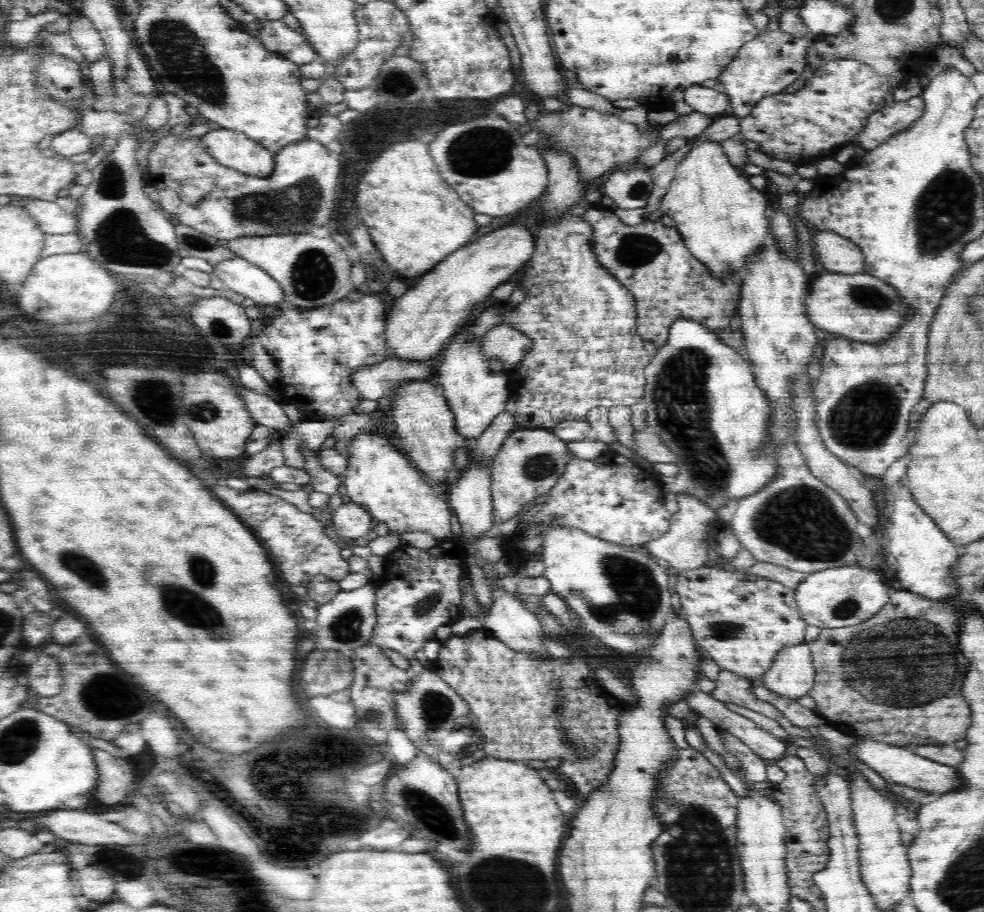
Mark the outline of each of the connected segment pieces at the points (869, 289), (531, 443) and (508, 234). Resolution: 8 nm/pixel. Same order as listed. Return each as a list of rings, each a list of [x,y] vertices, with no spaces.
[[[828,270],[812,278],[805,308],[815,328],[870,345],[892,339],[903,328],[908,312],[900,294],[884,280],[864,272],[838,275]]]
[[[516,428],[510,433],[492,463],[491,495],[493,519],[496,523],[506,522],[522,512],[525,504],[541,499],[566,472],[568,462],[575,458],[567,442],[558,438],[551,430],[542,428]]]
[[[512,221],[503,224],[499,229],[490,231],[480,240],[472,240],[468,245],[452,252],[428,273],[420,282],[396,300],[386,320],[385,340],[392,348],[393,358],[398,360],[432,360],[443,352],[442,346],[458,332],[461,325],[468,320],[476,304],[491,296],[494,288],[505,283],[516,272],[522,269],[535,251],[535,238],[530,229],[522,225],[512,225]]]

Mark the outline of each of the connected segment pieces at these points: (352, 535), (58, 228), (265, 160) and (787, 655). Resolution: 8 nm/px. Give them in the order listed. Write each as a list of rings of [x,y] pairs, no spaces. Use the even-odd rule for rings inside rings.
[[[342,503],[333,513],[332,524],[336,536],[342,542],[361,543],[364,536],[372,530],[373,518],[368,511],[359,504]]]
[[[31,199],[23,207],[44,234],[68,234],[78,230],[75,209],[63,208],[56,201]]]
[[[221,128],[206,133],[201,138],[201,147],[208,151],[210,156],[214,157],[216,162],[234,168],[244,174],[267,177],[275,167],[275,155],[255,140],[248,138],[244,133],[236,132],[230,129]]]
[[[807,643],[784,647],[763,674],[763,686],[776,695],[797,700],[806,696],[815,679],[815,668]]]

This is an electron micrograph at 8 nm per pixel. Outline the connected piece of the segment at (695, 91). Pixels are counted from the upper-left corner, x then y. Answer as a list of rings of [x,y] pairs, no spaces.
[[[703,85],[687,86],[684,90],[684,100],[694,111],[719,116],[730,110],[730,97],[715,89]]]

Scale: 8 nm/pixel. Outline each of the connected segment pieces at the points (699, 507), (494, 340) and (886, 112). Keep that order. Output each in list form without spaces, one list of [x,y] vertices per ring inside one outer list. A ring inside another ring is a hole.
[[[684,492],[677,493],[676,499],[679,509],[672,516],[672,524],[670,524],[668,532],[644,545],[644,548],[654,558],[664,564],[668,576],[682,574],[684,570],[694,570],[694,568],[702,568],[702,566],[713,564],[711,561],[713,555],[706,538],[708,531],[718,524],[716,510],[712,509],[706,501]]]
[[[505,323],[492,328],[483,336],[482,342],[482,353],[488,360],[501,360],[504,372],[516,368],[533,344],[520,330]]]
[[[921,95],[884,107],[867,118],[865,127],[853,139],[852,144],[871,151],[892,135],[911,127],[920,118],[924,109],[925,102]]]

